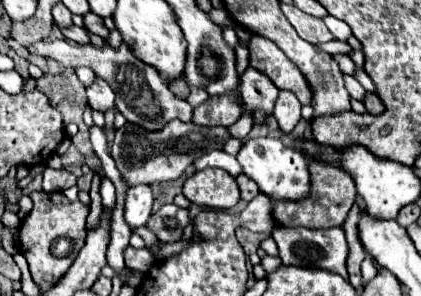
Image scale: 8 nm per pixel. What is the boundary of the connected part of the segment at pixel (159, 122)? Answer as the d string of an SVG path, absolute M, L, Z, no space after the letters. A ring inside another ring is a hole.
M42 40L36 42L32 46L28 46L28 50L32 54L40 54L46 58L54 58L56 62L76 68L76 66L88 66L96 72L96 76L104 78L110 88L116 94L116 110L120 114L124 114L124 118L144 130L160 130L164 128L164 124L168 124L170 120L180 118L182 122L192 122L192 106L174 96L168 88L168 84L158 76L158 72L140 62L132 52L128 52L128 46L122 44L118 50L104 46L104 48L96 48L92 44L74 44L70 40Z

